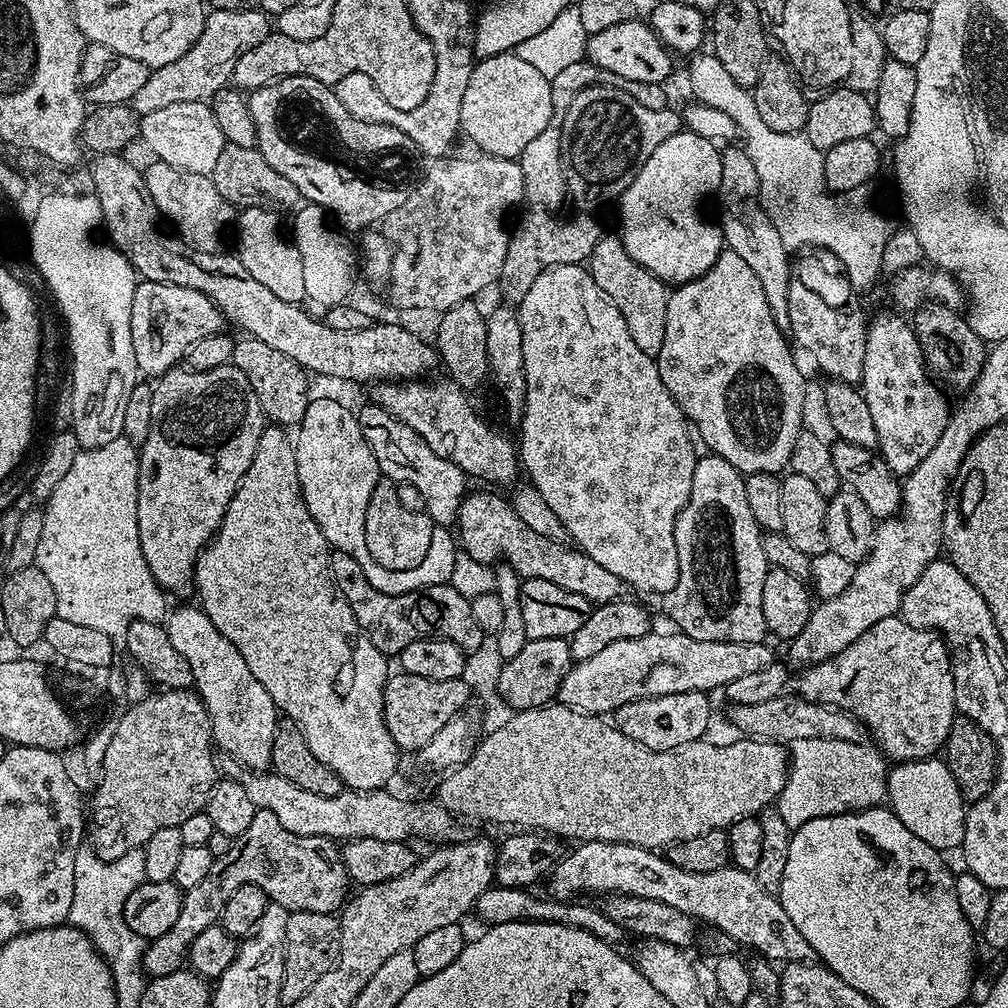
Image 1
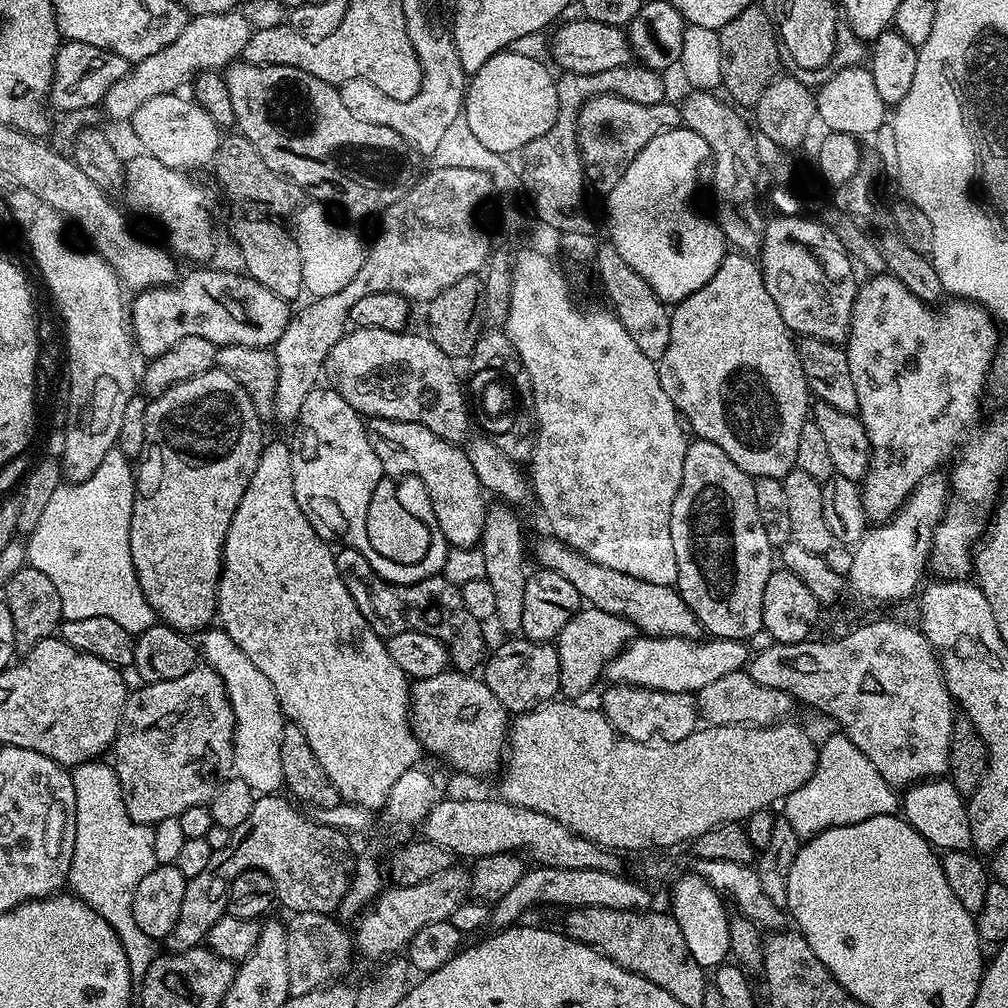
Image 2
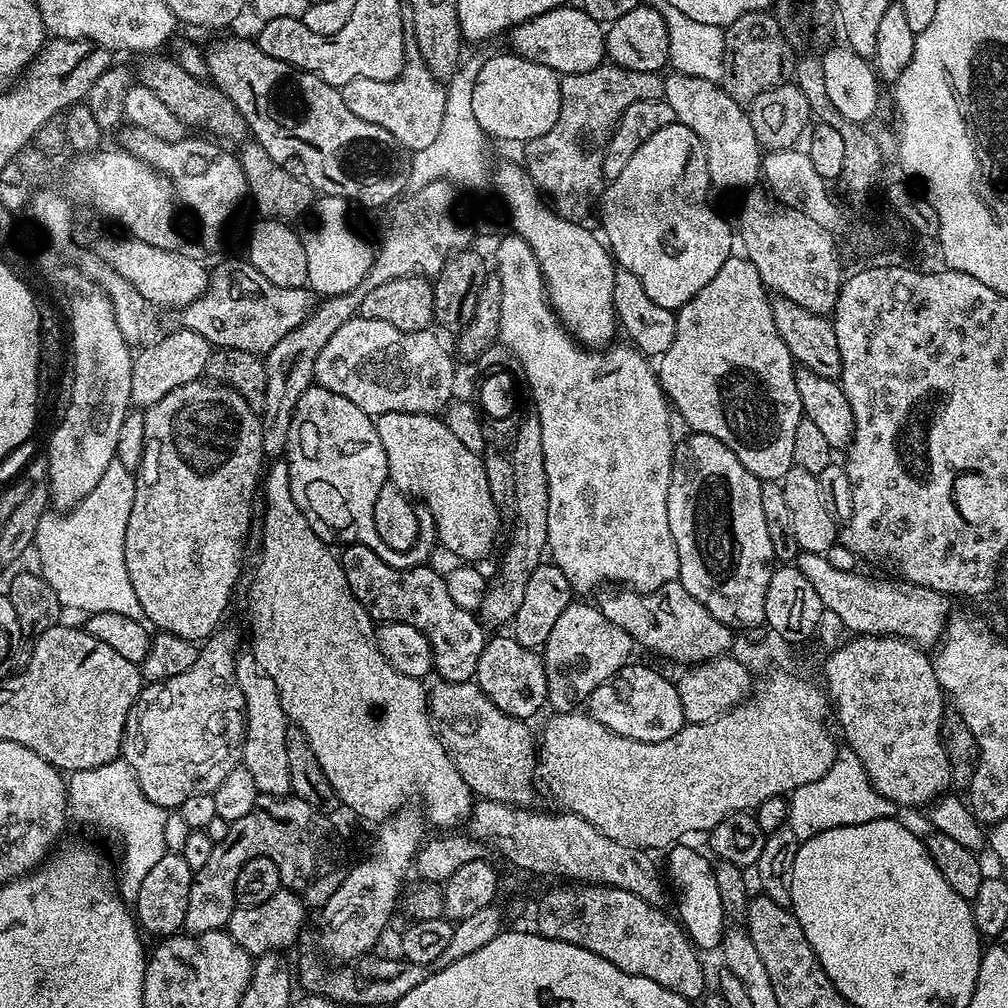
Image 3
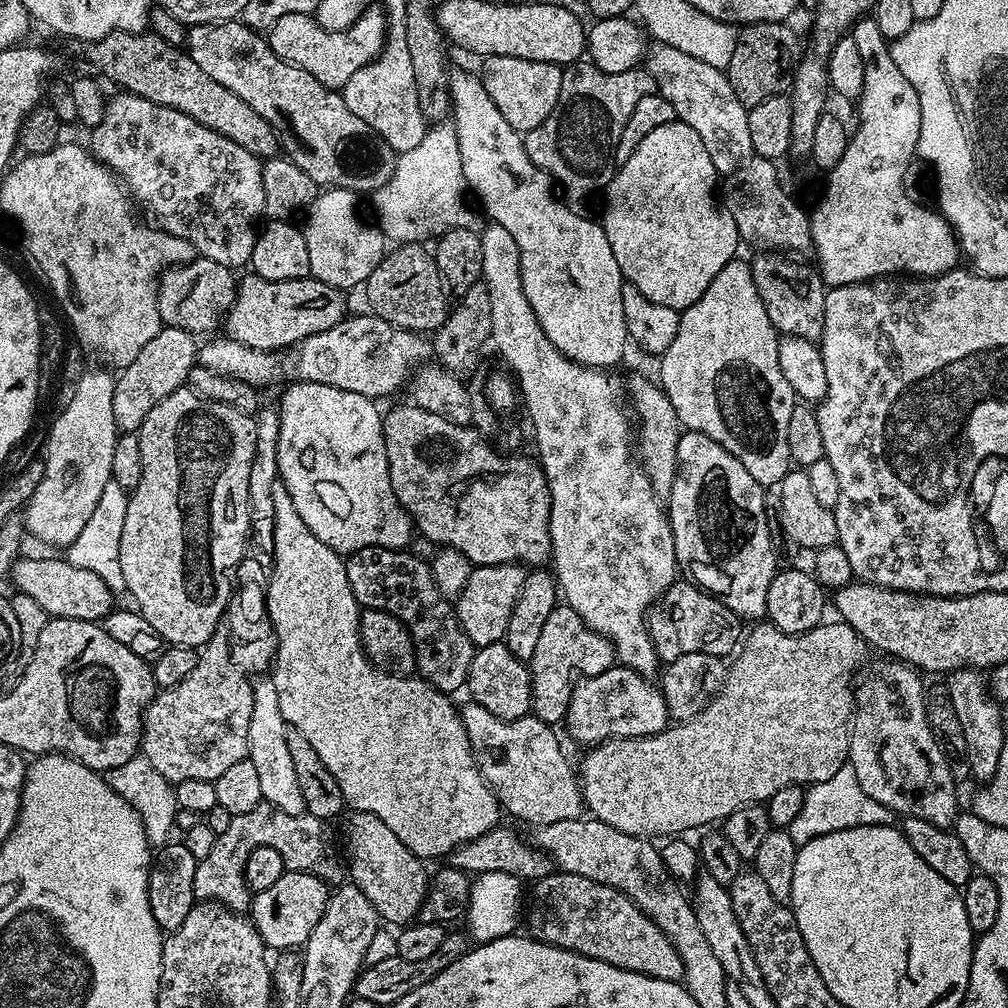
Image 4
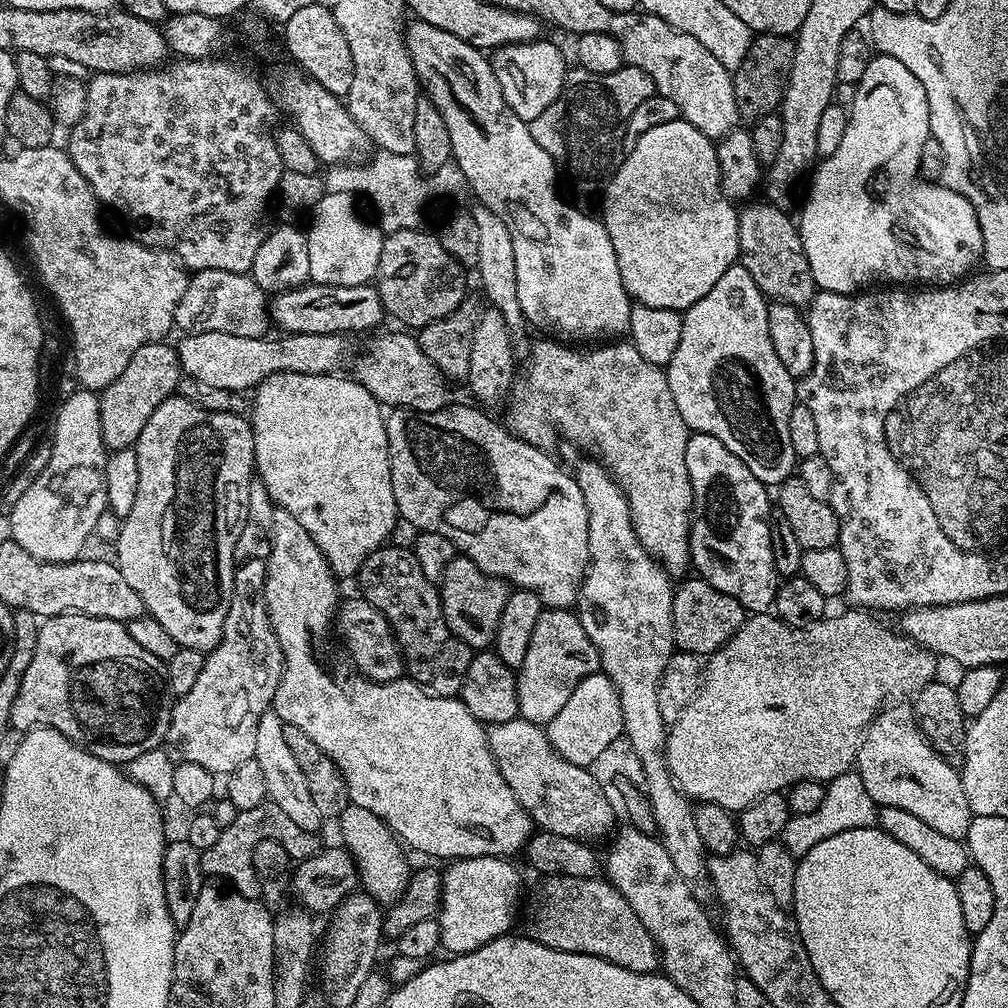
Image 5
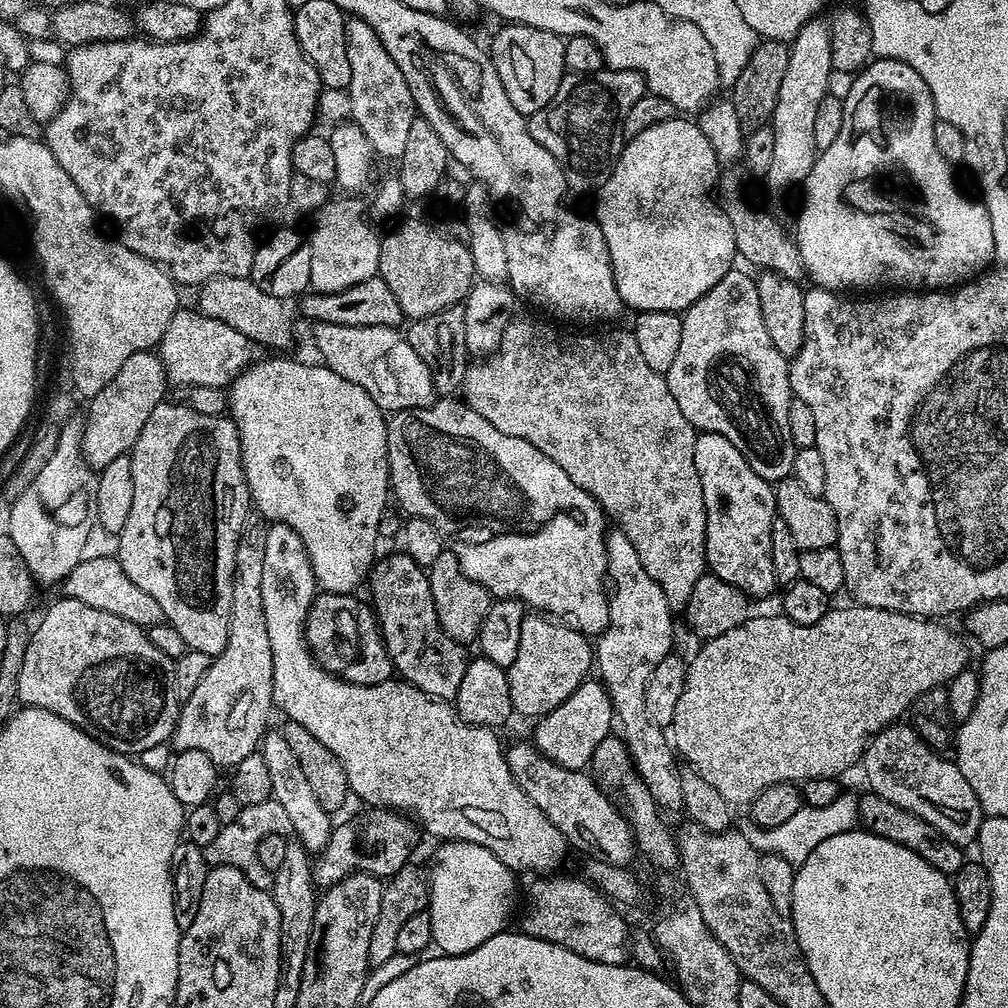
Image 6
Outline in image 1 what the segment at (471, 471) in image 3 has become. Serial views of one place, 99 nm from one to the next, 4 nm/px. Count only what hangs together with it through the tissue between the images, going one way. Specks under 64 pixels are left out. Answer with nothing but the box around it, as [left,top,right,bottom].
[356,403,466,526]

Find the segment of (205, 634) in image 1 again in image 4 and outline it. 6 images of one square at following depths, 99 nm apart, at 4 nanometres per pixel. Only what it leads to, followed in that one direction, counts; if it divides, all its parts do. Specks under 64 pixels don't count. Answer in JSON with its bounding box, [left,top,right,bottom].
[247,678,299,808]

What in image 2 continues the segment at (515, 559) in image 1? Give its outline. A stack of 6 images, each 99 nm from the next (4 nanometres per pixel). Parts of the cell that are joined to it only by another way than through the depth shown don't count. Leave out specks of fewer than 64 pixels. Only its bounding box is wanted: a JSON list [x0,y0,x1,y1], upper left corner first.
[536,534,702,639]

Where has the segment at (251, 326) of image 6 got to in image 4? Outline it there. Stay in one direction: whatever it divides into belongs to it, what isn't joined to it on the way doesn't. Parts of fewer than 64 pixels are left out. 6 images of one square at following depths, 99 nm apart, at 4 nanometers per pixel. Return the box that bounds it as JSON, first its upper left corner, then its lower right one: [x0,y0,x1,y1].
[156,258,237,334]

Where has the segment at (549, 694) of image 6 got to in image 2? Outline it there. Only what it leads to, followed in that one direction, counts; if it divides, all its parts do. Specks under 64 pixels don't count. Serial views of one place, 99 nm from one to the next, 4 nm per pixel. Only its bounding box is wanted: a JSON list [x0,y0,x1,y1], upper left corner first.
[555,606,637,700]

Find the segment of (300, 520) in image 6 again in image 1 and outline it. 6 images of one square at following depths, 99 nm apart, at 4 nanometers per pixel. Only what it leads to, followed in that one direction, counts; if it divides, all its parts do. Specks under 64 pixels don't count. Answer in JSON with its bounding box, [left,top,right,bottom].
[294,399,382,578]

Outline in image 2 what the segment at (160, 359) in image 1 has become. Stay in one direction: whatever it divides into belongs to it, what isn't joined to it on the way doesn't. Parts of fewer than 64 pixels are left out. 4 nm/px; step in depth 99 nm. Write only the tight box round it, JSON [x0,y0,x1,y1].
[130,266,294,358]

